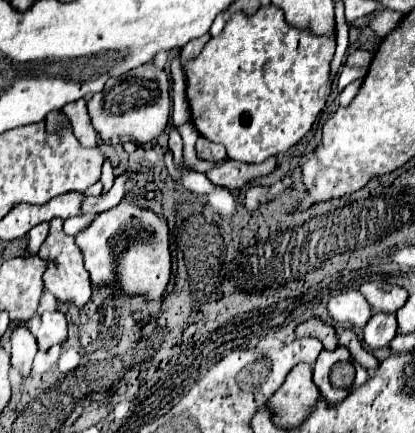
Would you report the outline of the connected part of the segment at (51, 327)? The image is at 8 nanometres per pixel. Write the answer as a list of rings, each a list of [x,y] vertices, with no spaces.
[[[56,310],[56,312],[44,312],[42,316],[42,324],[36,332],[36,340],[38,340],[38,346],[48,350],[50,346],[54,344],[60,344],[66,340],[66,316],[62,310]]]

